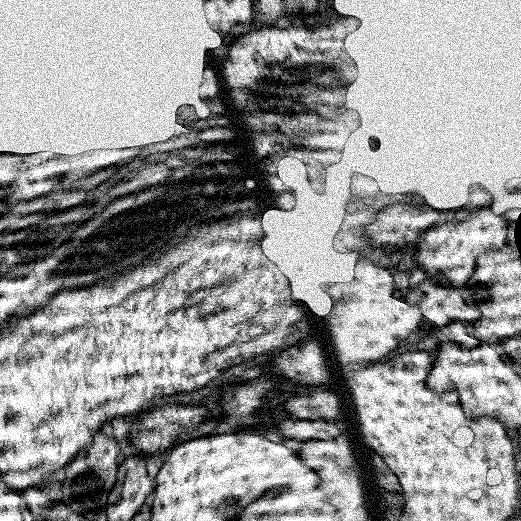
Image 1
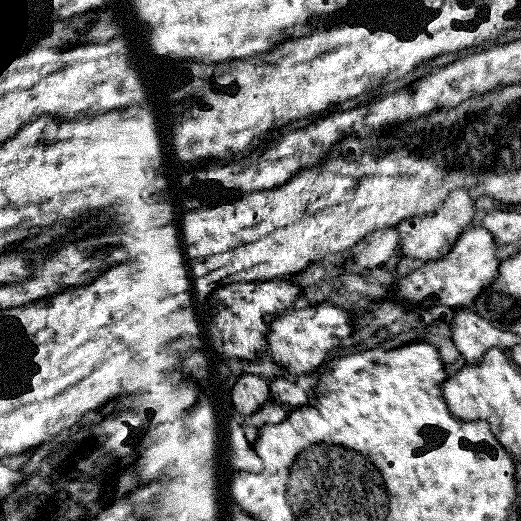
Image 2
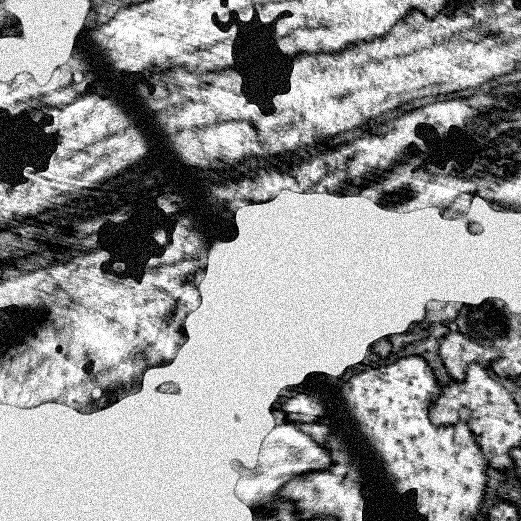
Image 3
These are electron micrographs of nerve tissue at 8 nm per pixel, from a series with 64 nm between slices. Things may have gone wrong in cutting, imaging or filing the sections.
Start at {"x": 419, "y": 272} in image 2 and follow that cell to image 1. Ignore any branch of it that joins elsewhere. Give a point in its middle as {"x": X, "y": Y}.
{"x": 449, "y": 252}

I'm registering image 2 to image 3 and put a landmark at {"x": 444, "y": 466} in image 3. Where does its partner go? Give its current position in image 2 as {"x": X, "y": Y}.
{"x": 468, "y": 465}

